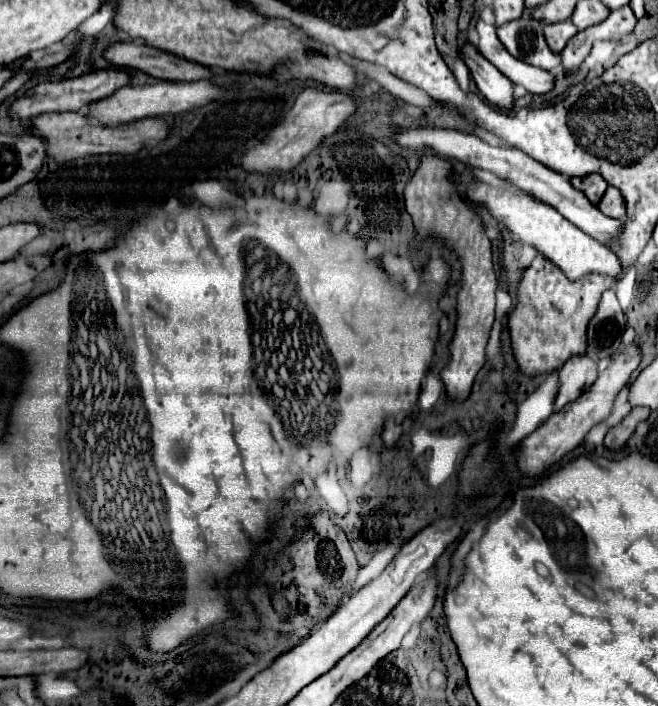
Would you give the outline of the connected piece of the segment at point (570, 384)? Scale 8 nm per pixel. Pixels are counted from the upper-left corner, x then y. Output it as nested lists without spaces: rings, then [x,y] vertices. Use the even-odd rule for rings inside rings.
[[[573,356],[561,368],[561,386],[555,400],[555,412],[559,412],[565,404],[577,400],[585,388],[589,388],[597,378],[597,362],[589,356]]]

